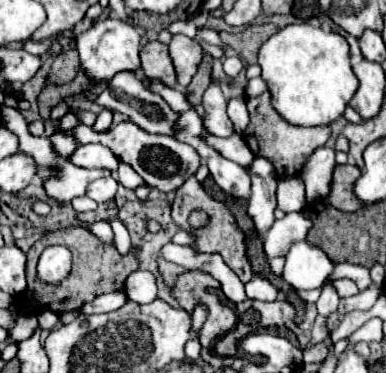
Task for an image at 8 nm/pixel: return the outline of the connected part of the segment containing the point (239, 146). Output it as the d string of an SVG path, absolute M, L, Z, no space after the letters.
M201 133L201 139L203 139L211 149L215 149L215 151L221 153L223 157L239 163L241 167L247 167L247 169L249 169L249 165L253 163L253 157L255 157L255 155L251 155L251 151L247 149L247 145L243 145L243 137L237 135L237 133L233 133L231 137L225 137L225 139L215 137L215 135Z

